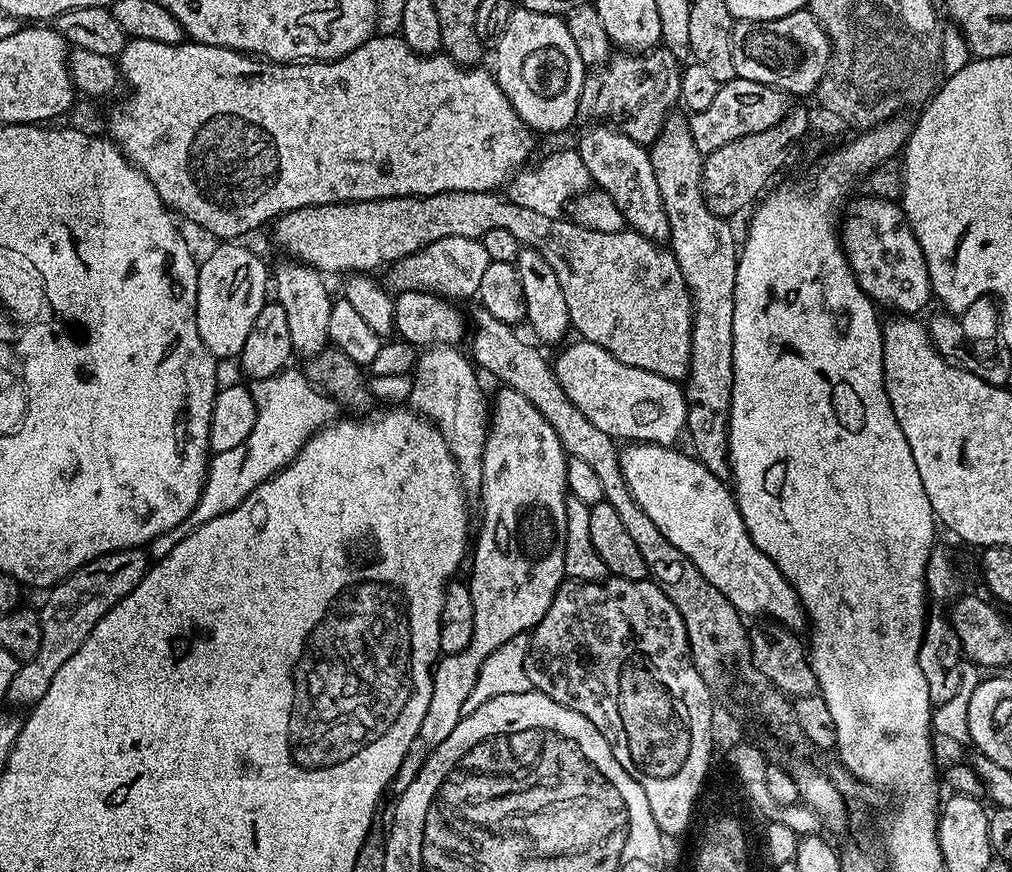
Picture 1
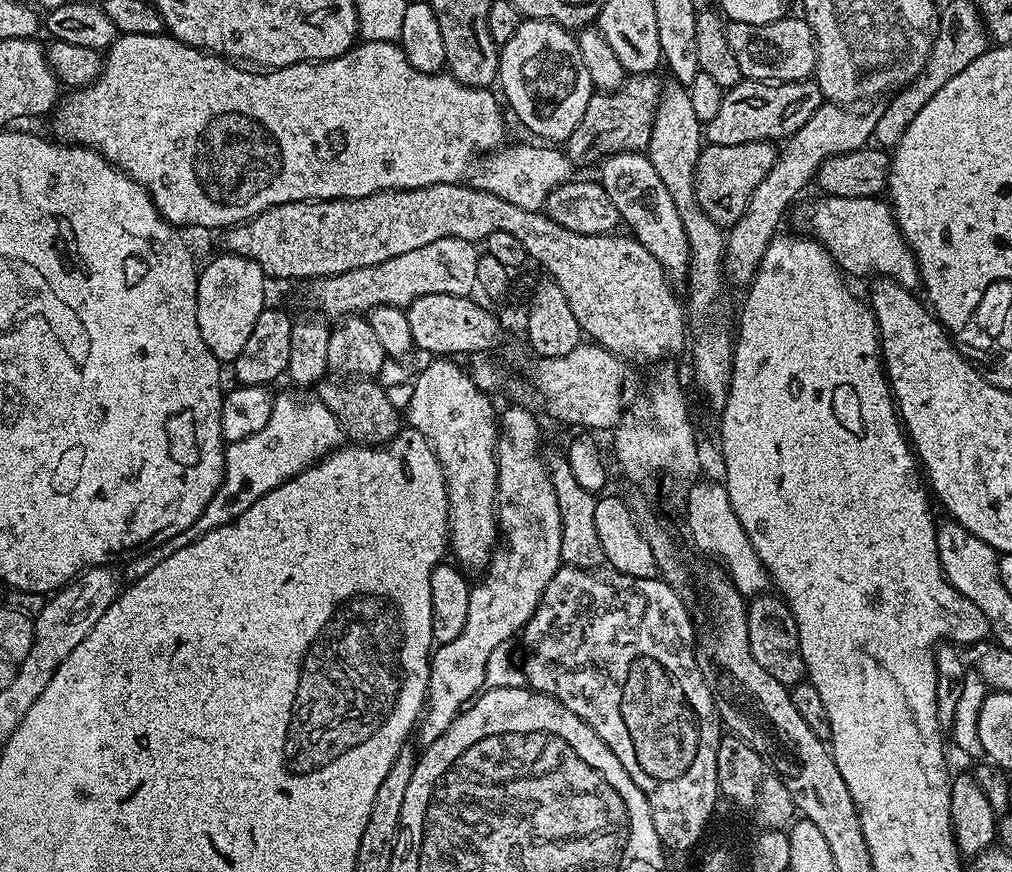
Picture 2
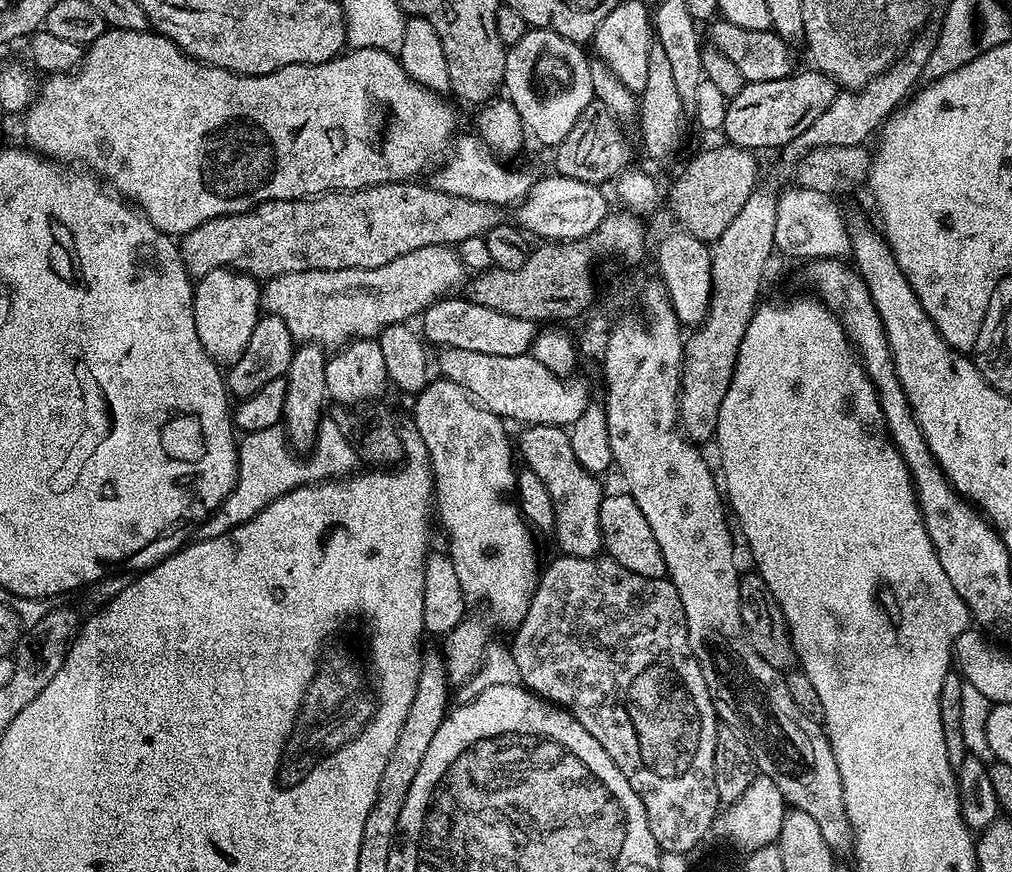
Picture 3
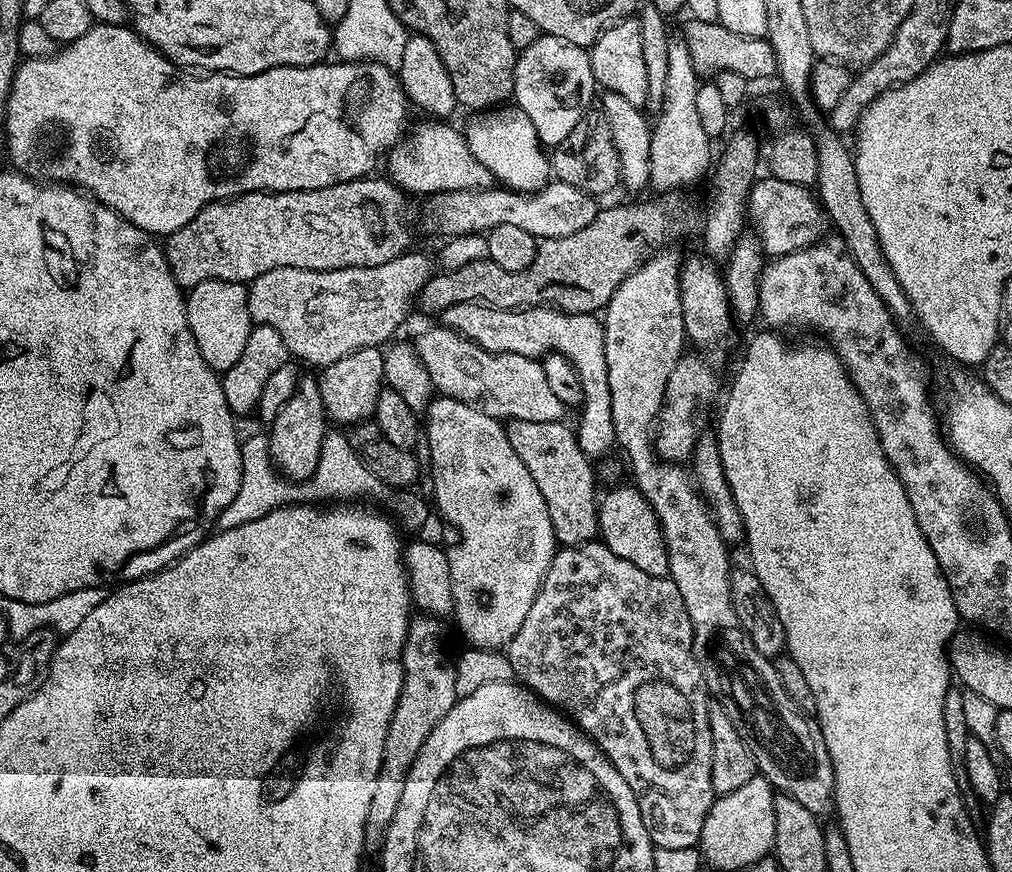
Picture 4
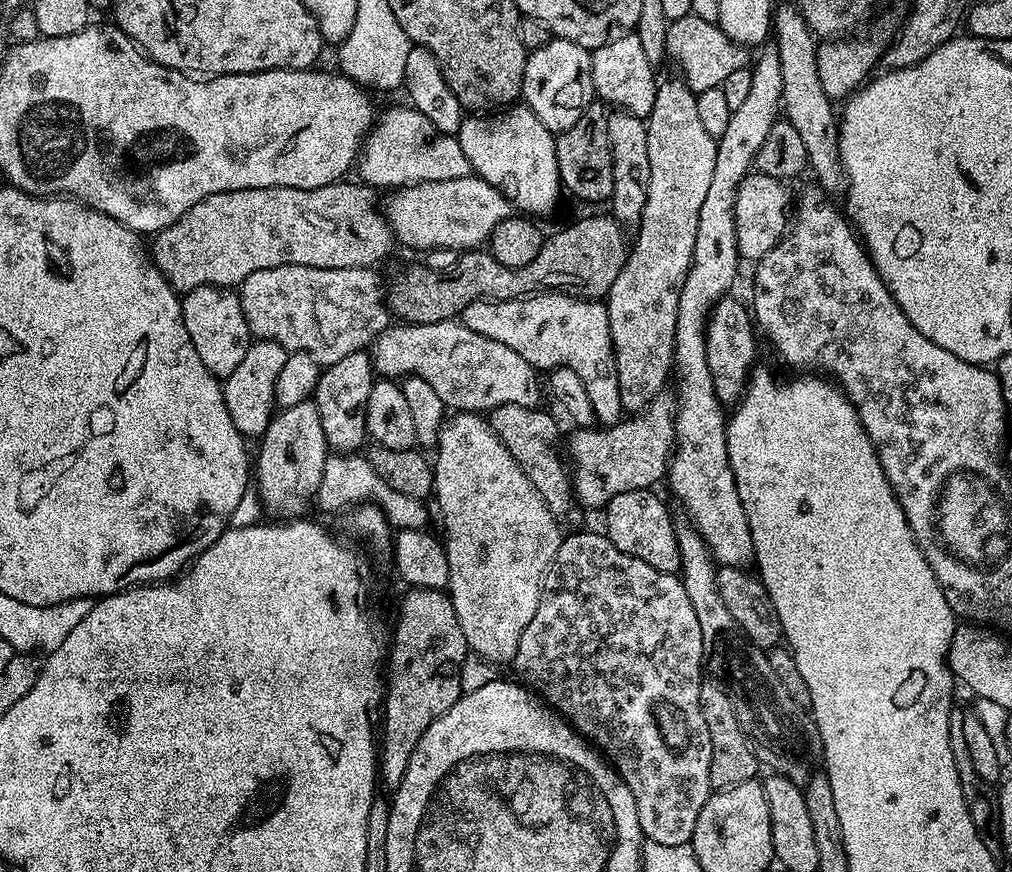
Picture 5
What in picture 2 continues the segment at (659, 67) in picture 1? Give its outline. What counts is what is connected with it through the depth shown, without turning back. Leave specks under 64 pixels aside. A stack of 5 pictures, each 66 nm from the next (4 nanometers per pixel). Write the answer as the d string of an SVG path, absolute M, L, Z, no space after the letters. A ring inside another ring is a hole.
M632 74L617 92L597 91L586 106L586 114L582 114L582 122L578 122L578 130L566 141L569 160L577 165L595 165L615 152L643 153L650 142L652 113L658 99L656 78L652 74Z

